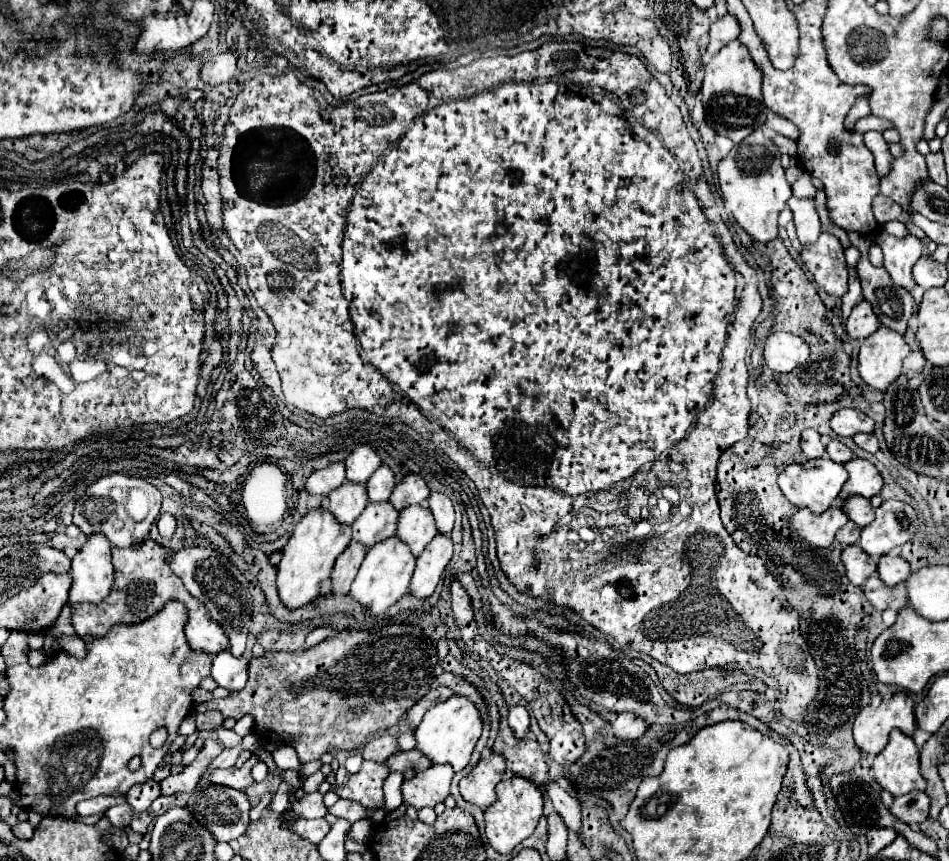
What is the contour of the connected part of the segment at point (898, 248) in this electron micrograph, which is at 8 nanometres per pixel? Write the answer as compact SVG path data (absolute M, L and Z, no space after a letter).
M880 228L875 235L875 242L885 254L885 268L891 274L893 284L905 288L907 292L913 292L917 284L911 276L911 268L923 256L921 240L915 236L891 238L891 235Z

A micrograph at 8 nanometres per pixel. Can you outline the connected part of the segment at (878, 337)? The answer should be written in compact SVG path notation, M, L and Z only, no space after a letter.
M879 326L877 332L861 342L857 364L861 380L875 390L887 390L889 384L901 376L903 360L909 352L903 336Z

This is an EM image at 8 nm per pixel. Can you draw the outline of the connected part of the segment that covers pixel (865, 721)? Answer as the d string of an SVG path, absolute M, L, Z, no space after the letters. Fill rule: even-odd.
M895 694L877 708L865 706L855 718L853 740L863 754L877 756L885 748L893 728L899 728L907 736L915 732L913 700L907 694Z

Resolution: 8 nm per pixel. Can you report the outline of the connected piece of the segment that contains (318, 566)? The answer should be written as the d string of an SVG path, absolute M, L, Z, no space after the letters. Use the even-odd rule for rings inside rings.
M319 508L303 516L295 526L287 546L283 548L283 558L277 566L277 590L281 604L287 610L299 610L311 604L319 596L321 582L331 576L337 556L349 546L349 542L351 542L351 528L335 522L331 512Z

